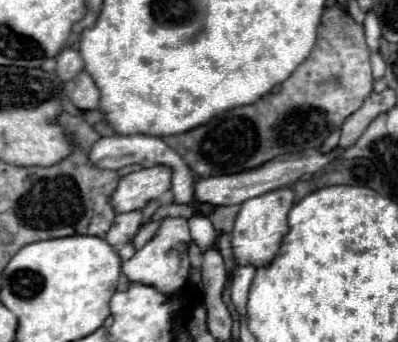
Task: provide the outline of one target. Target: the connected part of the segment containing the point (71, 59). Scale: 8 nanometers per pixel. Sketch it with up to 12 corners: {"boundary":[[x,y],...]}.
{"boundary":[[64,48],[56,56],[56,76],[62,82],[84,68],[80,52]]}

